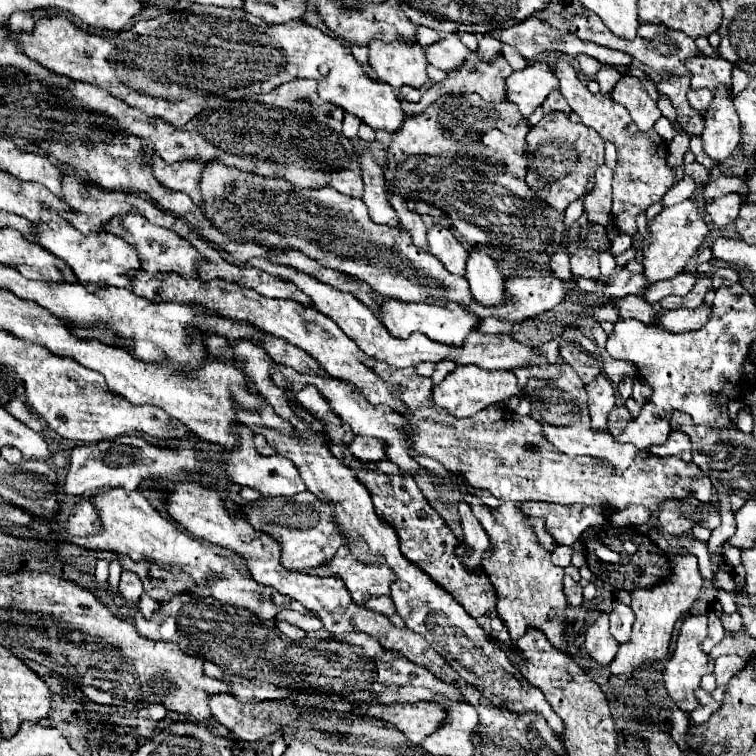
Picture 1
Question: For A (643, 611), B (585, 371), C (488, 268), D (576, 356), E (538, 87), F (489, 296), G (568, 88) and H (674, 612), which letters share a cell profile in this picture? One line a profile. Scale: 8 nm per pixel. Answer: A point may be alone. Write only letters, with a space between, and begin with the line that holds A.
A H
B D
C F
E
G

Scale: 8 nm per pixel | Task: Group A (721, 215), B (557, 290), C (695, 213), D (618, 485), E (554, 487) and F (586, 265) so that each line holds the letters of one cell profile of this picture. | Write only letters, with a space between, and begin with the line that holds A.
A
B
C
D E
F

